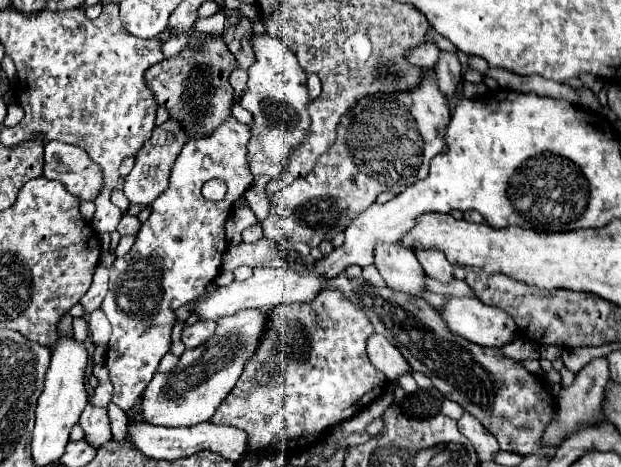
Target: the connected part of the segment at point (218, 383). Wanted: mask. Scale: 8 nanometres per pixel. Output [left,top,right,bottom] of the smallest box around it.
[139,310,267,426]

